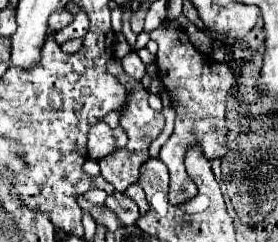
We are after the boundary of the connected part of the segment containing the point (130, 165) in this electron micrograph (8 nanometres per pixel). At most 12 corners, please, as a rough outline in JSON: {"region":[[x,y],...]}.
{"region":[[130,75],[120,127],[128,145],[100,159],[100,175],[126,191],[150,159],[164,115],[148,105],[148,91]]}

